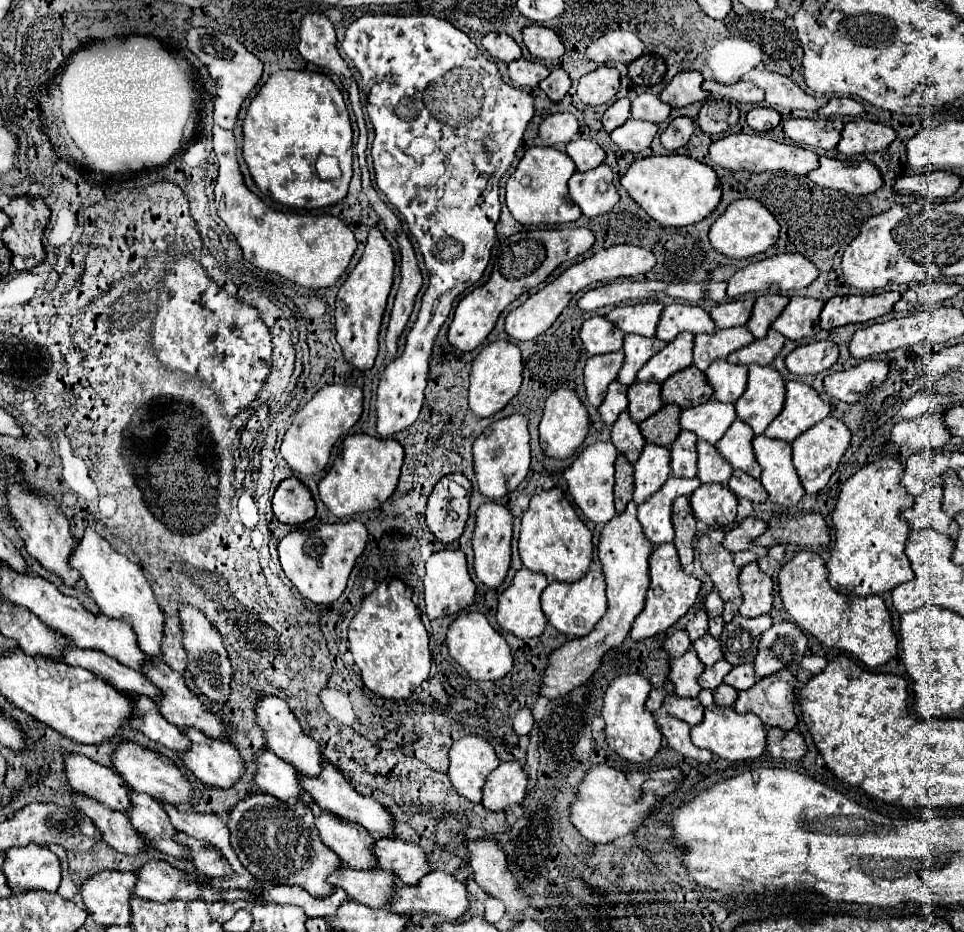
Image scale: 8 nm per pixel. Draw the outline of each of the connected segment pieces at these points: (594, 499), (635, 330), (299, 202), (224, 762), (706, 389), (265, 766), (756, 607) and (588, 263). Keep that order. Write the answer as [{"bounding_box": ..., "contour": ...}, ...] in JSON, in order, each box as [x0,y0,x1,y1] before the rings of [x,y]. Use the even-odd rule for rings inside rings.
[{"bounding_box":[564,442,618,524],"contour":[[[594,442],[580,452],[580,456],[566,468],[564,478],[568,482],[568,490],[576,502],[576,506],[584,512],[584,516],[596,524],[606,524],[616,516],[614,500],[612,500],[612,486],[614,486],[614,460],[618,452],[614,444],[608,442]]]},{"bounding_box":[606,302,662,338],"contour":[[[644,302],[634,306],[620,306],[606,314],[606,318],[620,328],[624,334],[638,334],[652,338],[662,314],[662,304],[658,302]]]},{"bounding_box":[242,70,352,208],"contour":[[[278,70],[274,72],[268,82],[260,88],[256,98],[252,100],[246,120],[244,120],[244,144],[242,154],[248,164],[248,170],[256,182],[256,186],[270,194],[276,202],[292,208],[324,208],[338,204],[348,194],[348,184],[352,178],[352,126],[350,116],[344,104],[344,96],[336,88],[336,84],[318,72],[308,70]],[[318,154],[336,156],[340,160],[342,176],[336,180],[322,180],[316,174],[314,162]]]},{"bounding_box":[184,728,244,790],"contour":[[[186,728],[184,734],[192,740],[192,748],[184,752],[184,764],[192,774],[206,786],[216,786],[226,790],[240,780],[244,774],[244,760],[240,752],[230,742],[204,738],[200,730]]]},{"bounding_box":[662,366,712,410],"contour":[[[696,366],[680,370],[662,384],[662,402],[676,404],[682,410],[704,404],[710,400],[710,396],[712,388],[706,382],[706,374],[700,372]]]},{"bounding_box":[254,750,304,802],"contour":[[[262,750],[258,754],[254,780],[264,794],[270,794],[284,802],[304,802],[298,772],[270,750]]]},{"bounding_box":[740,562,772,618],"contour":[[[758,562],[746,564],[740,572],[740,590],[744,600],[740,614],[746,618],[768,614],[772,610],[772,588],[772,578],[758,568]]]},{"bounding_box":[506,246,656,340],"contour":[[[612,246],[612,248],[604,248],[600,252],[596,252],[594,256],[570,266],[568,270],[564,270],[554,282],[550,282],[548,286],[544,286],[542,290],[538,290],[536,294],[532,294],[524,304],[520,304],[516,310],[512,310],[506,316],[506,332],[514,338],[514,340],[534,340],[538,334],[542,334],[544,330],[548,330],[554,320],[560,316],[560,312],[568,306],[568,302],[572,300],[572,296],[576,292],[580,292],[582,288],[594,284],[594,282],[610,282],[616,278],[632,278],[632,276],[640,276],[646,274],[654,268],[656,258],[650,250],[644,250],[640,246]]]}]

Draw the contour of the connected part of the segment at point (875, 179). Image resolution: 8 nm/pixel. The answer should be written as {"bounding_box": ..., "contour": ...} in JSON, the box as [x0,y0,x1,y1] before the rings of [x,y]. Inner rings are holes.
{"bounding_box":[808,158,882,194],"contour":[[[820,158],[820,166],[808,174],[812,182],[832,190],[844,190],[848,194],[872,194],[882,186],[882,176],[876,166],[868,160],[858,166],[834,158]]]}

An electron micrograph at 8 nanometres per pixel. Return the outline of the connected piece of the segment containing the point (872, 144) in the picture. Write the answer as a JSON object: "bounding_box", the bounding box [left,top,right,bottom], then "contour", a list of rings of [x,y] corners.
{"bounding_box":[838,118,896,156],"contour":[[[856,118],[844,126],[842,138],[838,142],[838,150],[846,156],[864,154],[864,152],[880,152],[888,148],[888,144],[894,138],[896,134],[890,126]]]}

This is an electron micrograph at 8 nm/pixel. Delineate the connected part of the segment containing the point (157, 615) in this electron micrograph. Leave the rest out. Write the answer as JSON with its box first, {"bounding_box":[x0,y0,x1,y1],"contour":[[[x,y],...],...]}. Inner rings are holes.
{"bounding_box":[70,528,164,656],"contour":[[[86,528],[84,536],[78,540],[70,554],[70,566],[80,572],[80,578],[84,580],[90,598],[96,602],[98,610],[108,618],[118,618],[132,624],[132,630],[138,636],[140,650],[148,656],[160,654],[160,640],[164,630],[164,614],[160,612],[160,606],[156,604],[154,592],[142,574],[140,566],[130,562],[124,554],[116,552],[108,540],[104,540],[96,530]]]}

